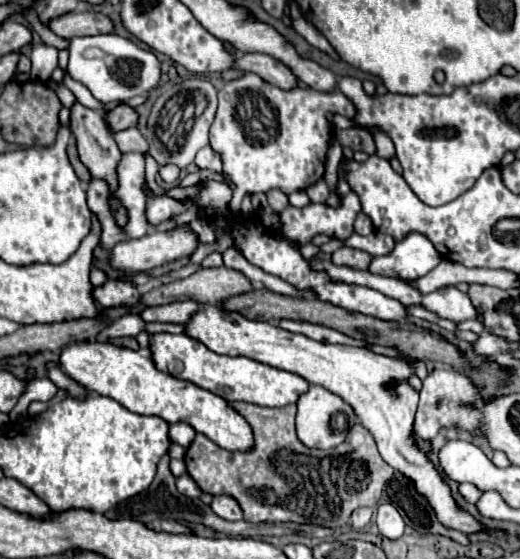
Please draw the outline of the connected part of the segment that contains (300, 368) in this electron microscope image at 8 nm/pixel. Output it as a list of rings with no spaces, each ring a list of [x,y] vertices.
[[[208,305],[204,307],[204,311],[198,311],[186,323],[186,335],[202,341],[214,353],[230,357],[248,357],[264,365],[300,375],[310,385],[322,385],[332,393],[338,393],[338,397],[352,405],[358,415],[358,423],[362,423],[372,433],[382,459],[414,481],[418,493],[428,499],[442,525],[458,529],[462,533],[474,533],[484,529],[470,513],[456,505],[442,475],[412,439],[418,391],[414,391],[408,383],[408,377],[414,373],[408,363],[376,355],[364,347],[320,343],[306,335],[284,331],[274,323],[250,321],[244,319],[240,313],[226,313],[218,307]]]

